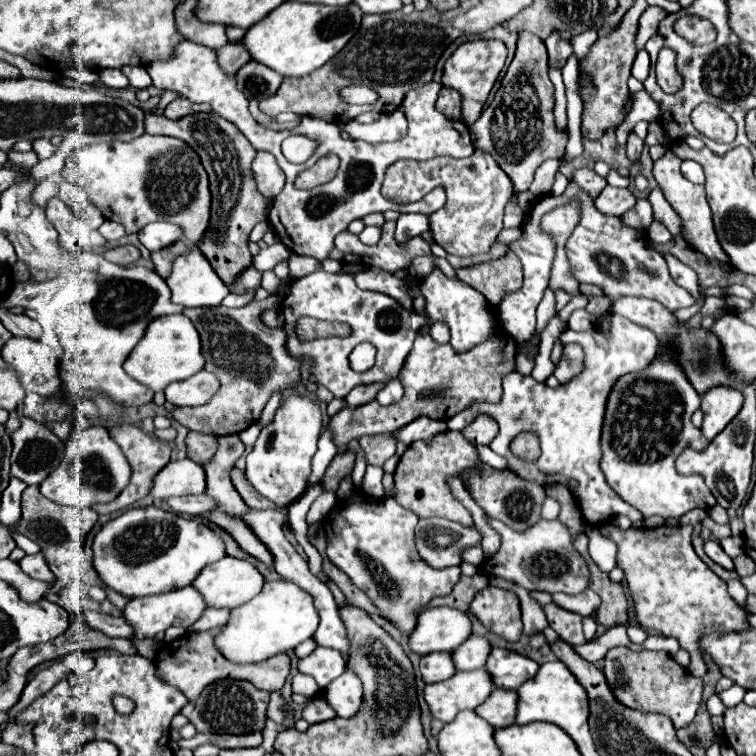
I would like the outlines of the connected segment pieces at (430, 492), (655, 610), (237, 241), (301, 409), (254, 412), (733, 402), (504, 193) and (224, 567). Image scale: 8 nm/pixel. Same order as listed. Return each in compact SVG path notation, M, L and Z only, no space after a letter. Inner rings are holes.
M442 432L438 434L432 444L426 444L424 440L416 440L408 446L394 472L394 498L404 508L412 510L418 516L442 516L448 520L454 520L458 524L472 526L472 516L468 510L450 494L450 488L446 484L448 476L460 476L464 468L472 468L478 462L476 448L460 434L460 432Z
M604 524L600 534L618 546L616 566L624 570L638 624L648 632L676 638L680 646L692 654L688 672L702 678L706 674L706 664L698 648L698 638L716 630L744 630L748 628L748 622L746 612L728 594L726 582L694 552L690 542L692 526L662 524L656 528L628 528L624 532L614 524Z
M146 112L144 120L146 132L174 136L190 144L190 148L200 156L202 166L210 176L210 192L212 192L210 224L196 246L202 248L202 254L210 260L214 272L218 272L224 284L230 284L252 262L248 250L248 236L252 228L268 218L268 200L256 190L256 182L250 170L256 150L238 132L234 124L220 118L218 114L204 114L204 112L190 114L176 124L178 126L172 126L172 120L158 116L154 112Z
M290 396L276 410L274 420L262 428L252 452L246 456L246 476L252 486L276 506L288 506L306 490L310 460L320 436L322 412L312 396Z
M276 294L260 302L250 302L242 308L226 308L222 304L212 308L184 308L184 314L192 320L200 334L202 356L206 358L204 368L218 376L220 388L204 406L174 408L172 416L182 426L214 436L240 434L258 420L262 408L274 392L284 394L298 384L300 366L286 352L284 330L266 326L262 322L262 314L278 306L280 296Z
M714 386L706 394L702 394L702 406L704 422L702 422L702 434L706 440L712 440L718 432L726 428L726 424L740 412L742 408L742 392L738 388L730 386Z
M476 150L472 156L462 160L450 156L438 156L432 160L398 160L386 170L382 196L392 202L406 204L420 200L436 186L444 186L446 204L438 212L430 214L434 242L454 256L478 256L488 252L502 230L504 206L514 192L514 184L510 184L506 172L502 172L496 160L482 150Z
M224 556L222 560L208 564L196 578L194 588L202 592L206 606L210 608L236 608L262 590L264 578L246 560Z

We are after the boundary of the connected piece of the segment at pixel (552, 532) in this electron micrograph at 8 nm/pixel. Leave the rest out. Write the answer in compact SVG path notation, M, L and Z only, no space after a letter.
M488 516L488 524L500 534L502 546L500 550L482 564L482 572L488 576L502 576L526 590L542 590L542 592L566 592L580 594L588 588L588 568L578 554L578 550L570 544L570 534L566 526L558 520L538 520L534 526L516 532Z

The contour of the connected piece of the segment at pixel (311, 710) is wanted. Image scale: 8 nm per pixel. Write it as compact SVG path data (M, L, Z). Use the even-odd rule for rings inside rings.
M320 692L314 696L312 702L306 704L306 708L304 708L304 712L302 712L302 718L304 718L308 724L318 724L318 722L330 720L330 718L334 718L334 716L336 716L334 710L326 704L326 700L322 698Z

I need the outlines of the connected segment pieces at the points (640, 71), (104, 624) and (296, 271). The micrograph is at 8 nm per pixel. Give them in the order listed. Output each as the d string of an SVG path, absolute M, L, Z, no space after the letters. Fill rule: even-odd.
M640 50L634 60L634 66L632 66L632 76L638 78L640 82L644 82L648 76L648 70L650 70L650 56L646 50Z
M84 610L84 620L88 622L90 628L96 628L108 636L116 636L116 638L130 638L132 636L132 628L124 622L124 618L102 614L96 610Z
M290 254L290 276L292 278L302 278L306 274L312 274L318 268L318 262L310 256L298 256L298 254Z

